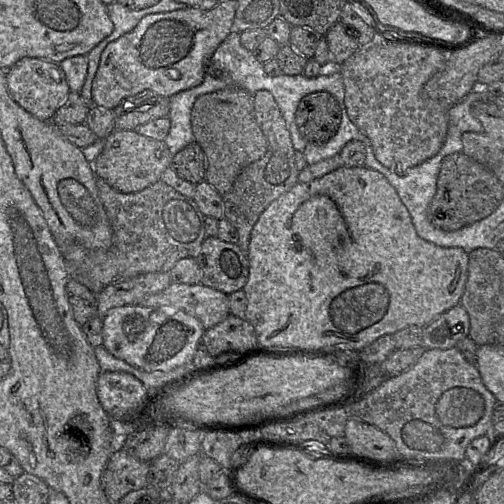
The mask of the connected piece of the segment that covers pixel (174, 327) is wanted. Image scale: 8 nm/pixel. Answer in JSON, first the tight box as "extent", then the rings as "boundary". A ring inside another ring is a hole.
{"extent":[102,304,205,373],"boundary":[[[140,304],[112,308],[102,324],[102,346],[114,357],[148,373],[167,372],[189,363],[205,332],[197,318],[181,310]]]}

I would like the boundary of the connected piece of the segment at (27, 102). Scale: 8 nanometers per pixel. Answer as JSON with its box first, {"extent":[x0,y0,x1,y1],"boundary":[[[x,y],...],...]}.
{"extent":[6,57,70,121],"boundary":[[[25,57],[6,70],[7,88],[12,99],[32,116],[51,121],[67,98],[70,88],[65,73],[58,63],[40,58]]]}

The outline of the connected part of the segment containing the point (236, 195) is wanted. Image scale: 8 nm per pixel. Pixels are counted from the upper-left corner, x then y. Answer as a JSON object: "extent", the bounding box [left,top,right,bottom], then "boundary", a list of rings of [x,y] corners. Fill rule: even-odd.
{"extent":[222,91,299,252],"boundary":[[[268,91],[253,94],[255,118],[264,133],[268,148],[258,160],[246,166],[235,179],[231,189],[222,197],[224,217],[237,232],[237,245],[247,252],[253,226],[262,212],[280,195],[287,192],[298,182],[299,171],[295,164],[295,149],[286,122],[278,104]]]}

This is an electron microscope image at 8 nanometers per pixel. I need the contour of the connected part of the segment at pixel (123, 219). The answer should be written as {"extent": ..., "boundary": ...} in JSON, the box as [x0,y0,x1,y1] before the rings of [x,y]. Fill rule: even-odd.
{"extent":[61,178,205,295],"boundary":[[[97,178],[98,196],[112,228],[112,244],[107,249],[89,250],[82,244],[61,248],[68,264],[70,278],[76,279],[92,293],[98,295],[108,285],[152,272],[169,272],[183,258],[195,258],[205,238],[204,215],[193,199],[185,197],[162,181],[134,193],[122,193],[104,180]]]}

